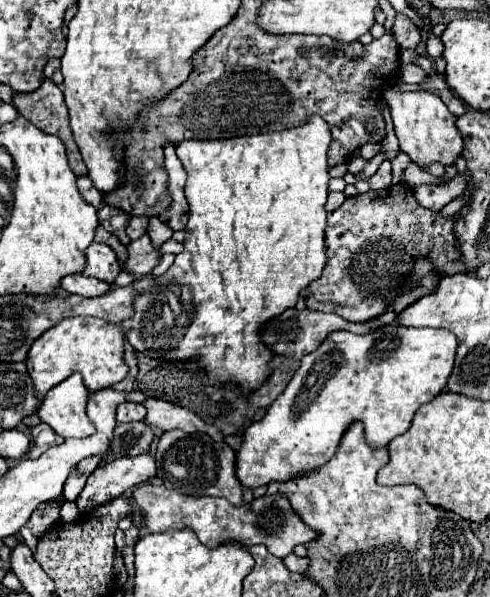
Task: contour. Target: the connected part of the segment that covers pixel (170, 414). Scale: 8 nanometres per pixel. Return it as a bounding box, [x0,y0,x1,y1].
[142,399,222,441]

